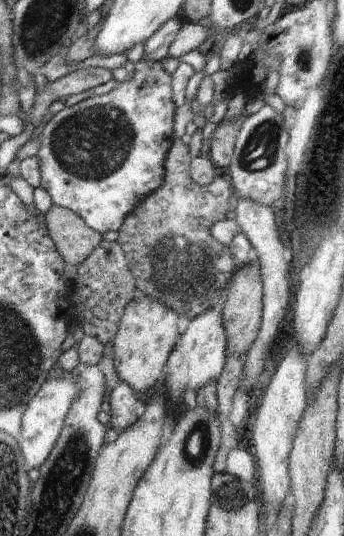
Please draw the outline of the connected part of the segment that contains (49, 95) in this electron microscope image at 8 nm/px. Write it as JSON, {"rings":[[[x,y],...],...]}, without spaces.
{"rings":[[[90,67],[84,70],[71,71],[55,82],[47,82],[45,90],[37,92],[33,106],[33,119],[36,124],[48,113],[49,106],[60,97],[71,97],[87,89],[96,88],[113,80],[112,71],[108,68]]]}

